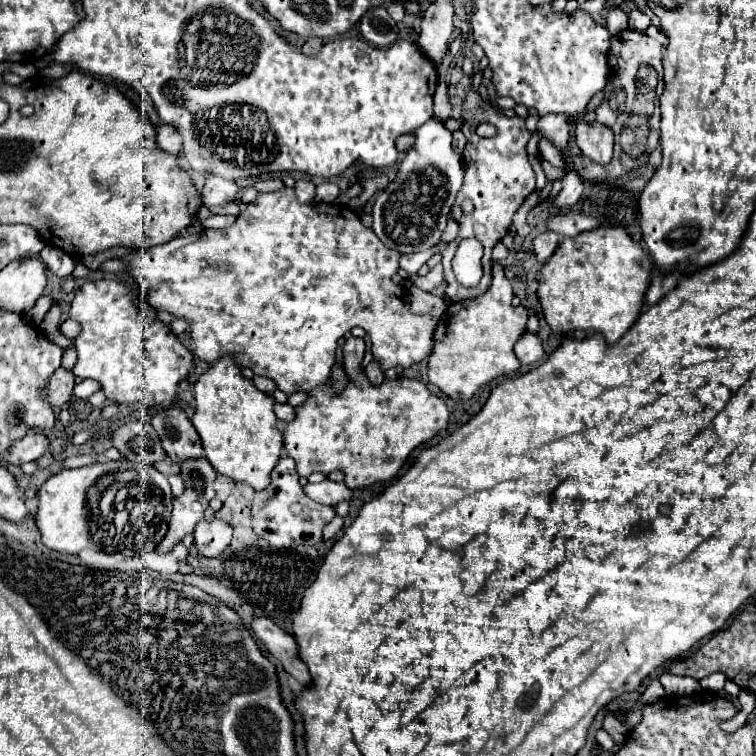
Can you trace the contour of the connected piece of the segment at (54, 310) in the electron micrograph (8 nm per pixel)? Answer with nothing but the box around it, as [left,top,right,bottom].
[40,304,71,348]

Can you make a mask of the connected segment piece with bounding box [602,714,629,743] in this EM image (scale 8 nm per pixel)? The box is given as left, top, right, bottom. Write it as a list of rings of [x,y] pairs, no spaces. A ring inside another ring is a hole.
[[[610,714],[605,716],[602,727],[615,743],[623,743],[627,738],[625,735],[629,734],[627,727]]]

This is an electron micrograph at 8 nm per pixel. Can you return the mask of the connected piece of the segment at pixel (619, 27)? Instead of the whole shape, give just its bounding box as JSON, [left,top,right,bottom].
[605,8,627,36]

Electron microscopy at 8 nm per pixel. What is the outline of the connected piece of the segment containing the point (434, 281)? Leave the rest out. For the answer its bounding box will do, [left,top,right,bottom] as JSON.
[405,266,443,292]

